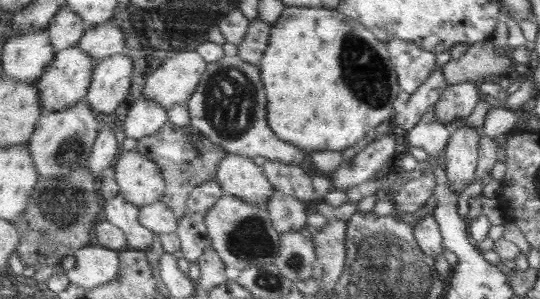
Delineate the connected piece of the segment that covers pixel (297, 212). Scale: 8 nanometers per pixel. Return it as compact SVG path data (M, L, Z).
M274 191L267 207L272 223L281 235L288 232L307 231L309 208L306 202L284 192Z

